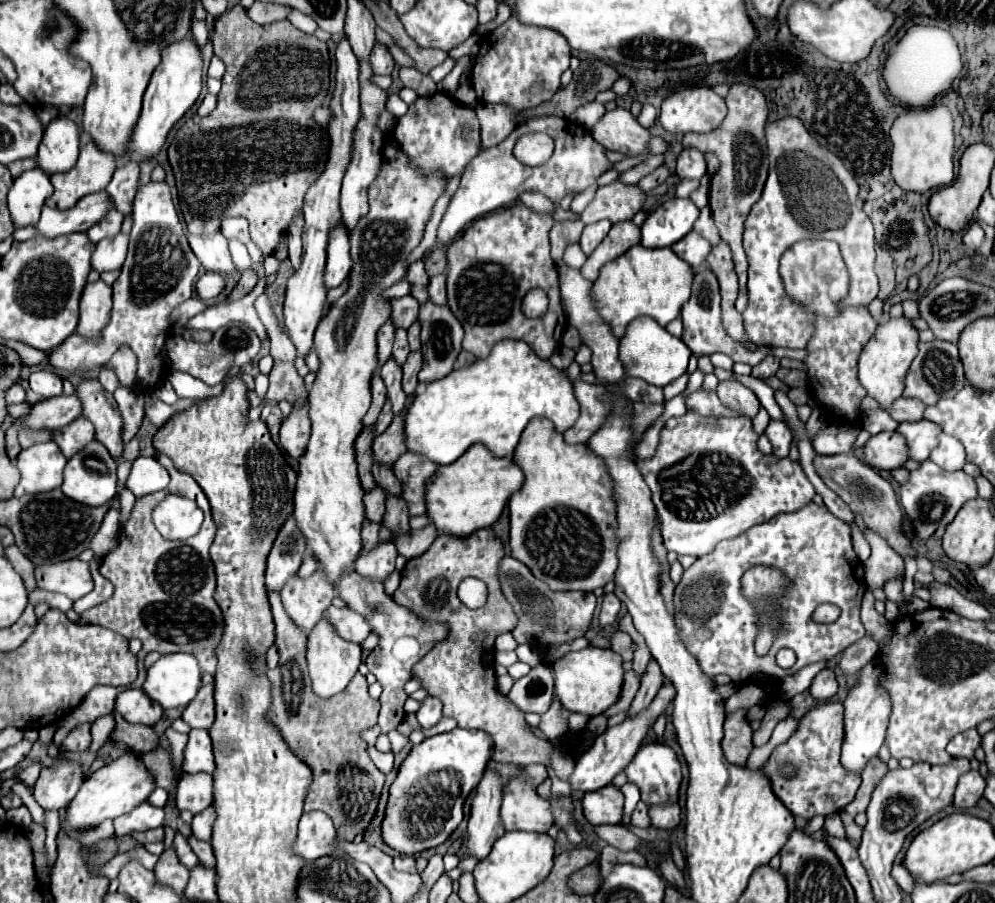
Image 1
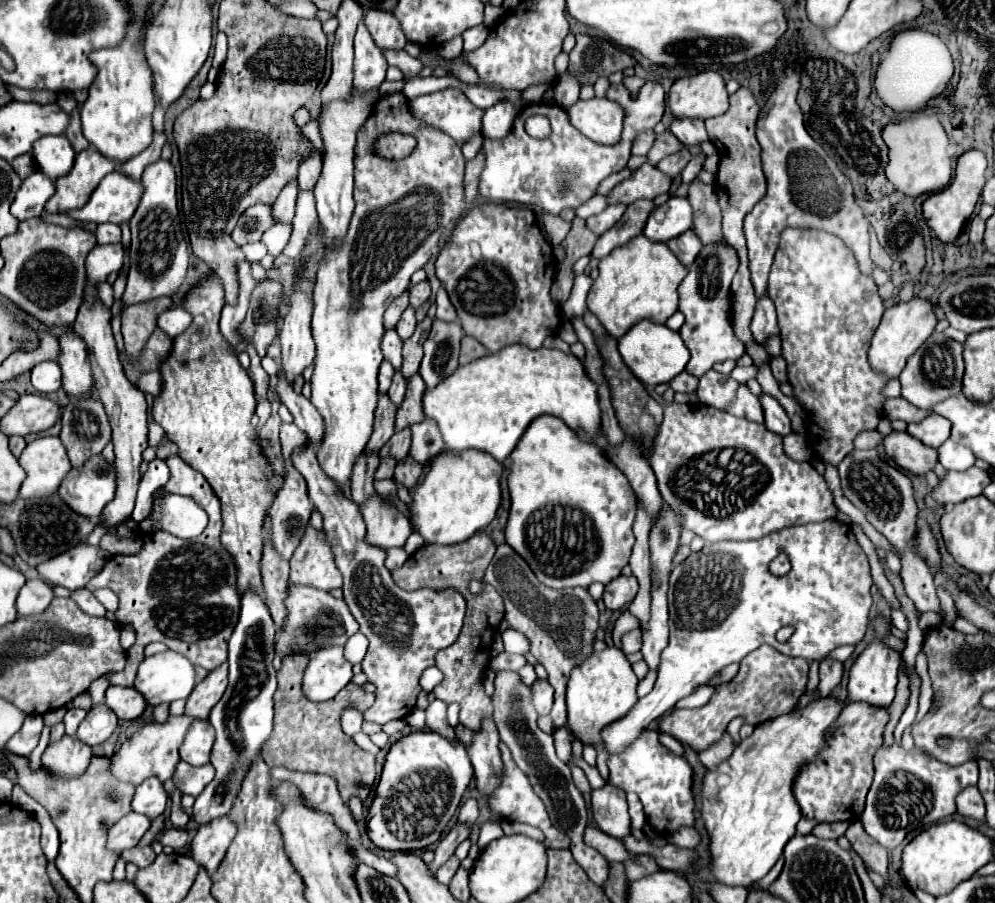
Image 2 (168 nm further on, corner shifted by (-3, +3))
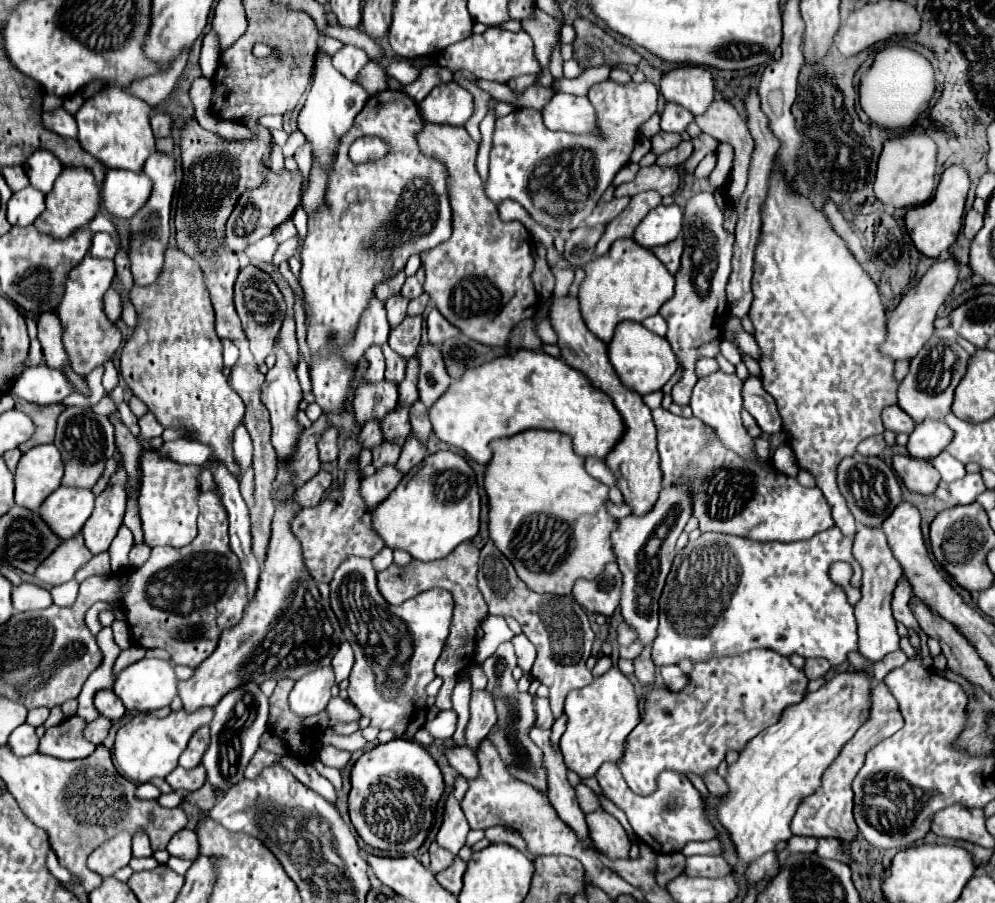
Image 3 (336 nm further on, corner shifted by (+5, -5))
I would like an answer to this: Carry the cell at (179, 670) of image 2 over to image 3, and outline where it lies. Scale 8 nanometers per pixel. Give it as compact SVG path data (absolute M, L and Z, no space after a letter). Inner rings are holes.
M142 658L118 674L112 690L124 702L128 710L152 712L152 710L160 710L172 704L172 700L178 696L178 678L174 674L174 666L170 660Z

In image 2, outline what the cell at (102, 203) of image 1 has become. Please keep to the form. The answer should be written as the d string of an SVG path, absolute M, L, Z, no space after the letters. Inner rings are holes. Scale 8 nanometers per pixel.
M114 170L98 184L88 204L80 210L68 212L68 216L80 222L122 224L130 220L132 214L136 212L140 192L142 192L140 180L134 180L120 170Z

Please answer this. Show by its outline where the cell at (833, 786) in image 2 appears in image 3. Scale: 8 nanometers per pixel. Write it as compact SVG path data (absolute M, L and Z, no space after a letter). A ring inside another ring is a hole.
M884 682L876 684L870 692L868 720L856 730L852 740L848 740L844 744L838 758L826 768L826 772L822 774L820 788L800 802L798 810L794 814L794 820L792 820L792 832L796 836L816 836L816 838L830 836L830 838L838 838L838 840L854 840L856 834L858 834L858 828L856 828L856 822L854 822L854 816L852 816L852 808L854 808L852 782L854 782L856 774L860 772L860 768L864 766L866 752L872 746L876 746L878 742L882 742L884 738L898 732L902 726L904 726L904 720L898 712L898 704L896 704L894 696L890 696Z

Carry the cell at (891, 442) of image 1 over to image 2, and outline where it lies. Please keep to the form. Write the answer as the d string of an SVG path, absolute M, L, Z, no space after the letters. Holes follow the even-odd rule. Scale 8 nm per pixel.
M892 432L884 438L886 454L894 458L894 462L912 474L926 474L934 470L938 462L938 452L934 448L924 446L920 440L910 436L908 432Z

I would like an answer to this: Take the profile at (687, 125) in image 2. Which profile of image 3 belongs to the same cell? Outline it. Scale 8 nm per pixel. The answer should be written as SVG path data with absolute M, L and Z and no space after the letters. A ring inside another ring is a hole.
M666 104L664 112L662 112L662 120L660 120L660 128L664 132L676 132L676 134L682 134L686 130L686 126L694 120L694 116L680 108L680 106L674 106L674 104Z

